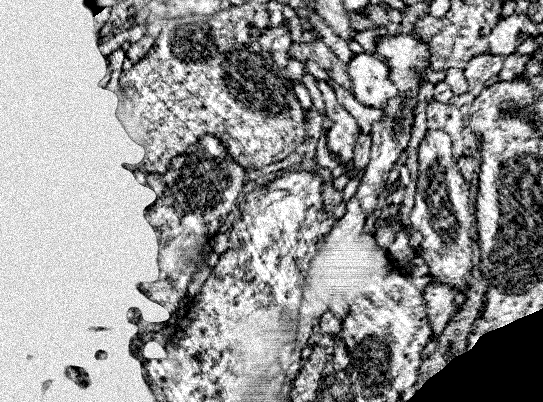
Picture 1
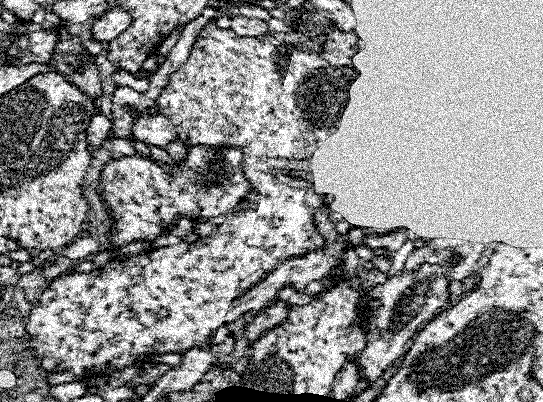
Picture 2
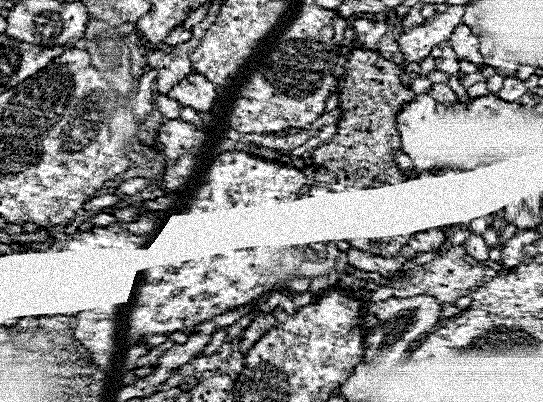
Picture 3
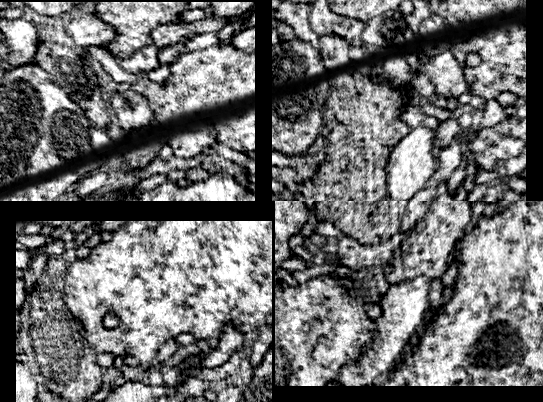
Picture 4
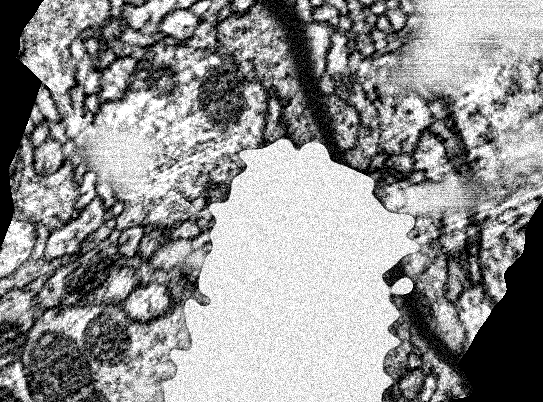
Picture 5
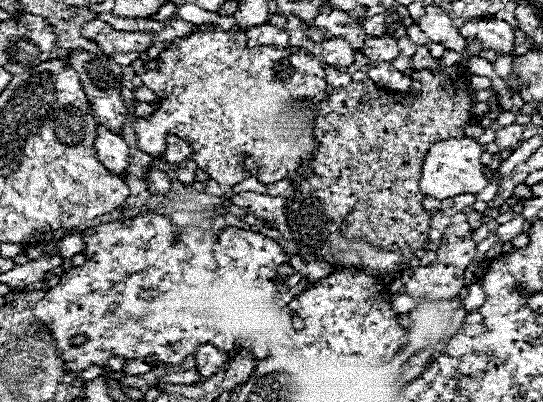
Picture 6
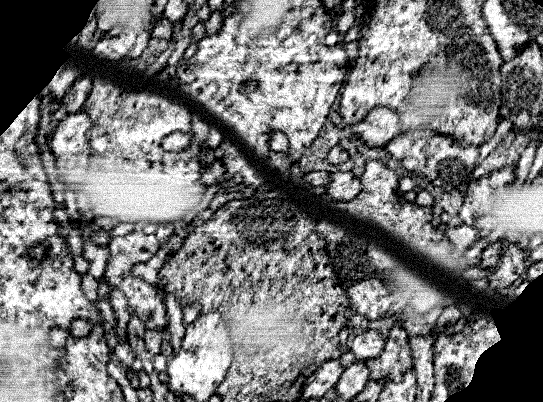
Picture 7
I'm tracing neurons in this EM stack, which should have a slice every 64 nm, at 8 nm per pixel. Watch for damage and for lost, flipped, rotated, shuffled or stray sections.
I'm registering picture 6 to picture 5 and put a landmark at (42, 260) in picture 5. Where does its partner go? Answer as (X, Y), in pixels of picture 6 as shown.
(85, 24)

